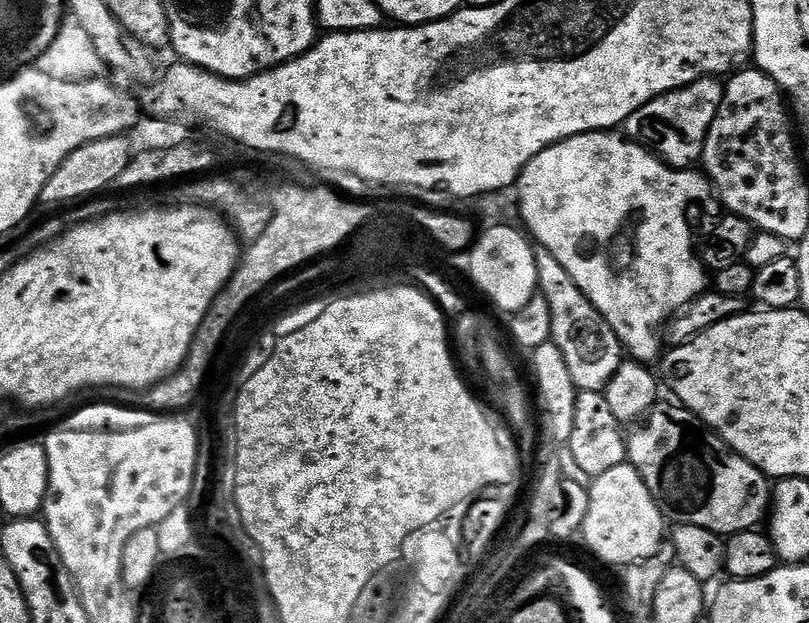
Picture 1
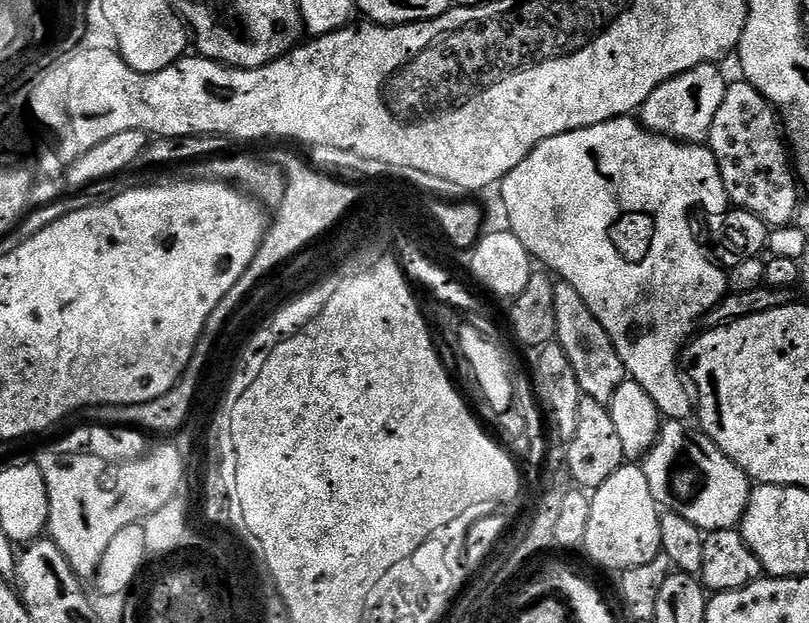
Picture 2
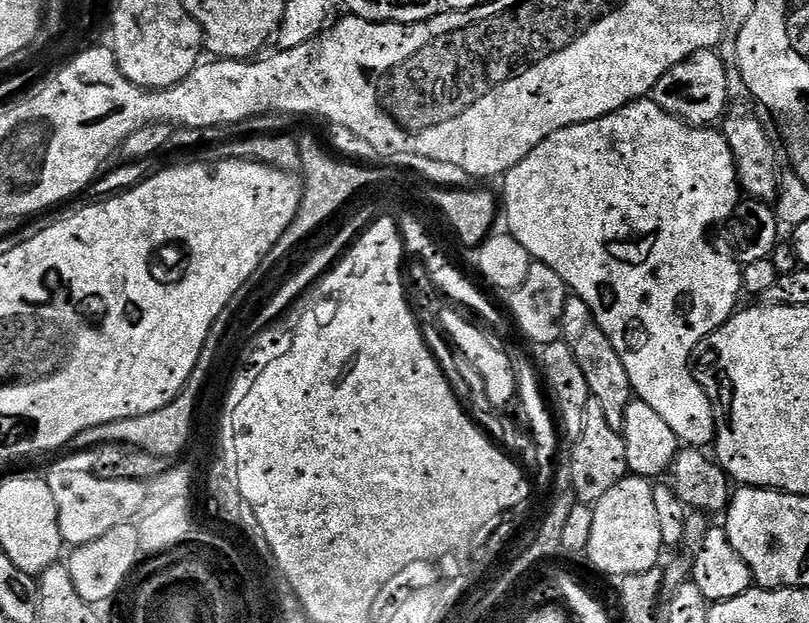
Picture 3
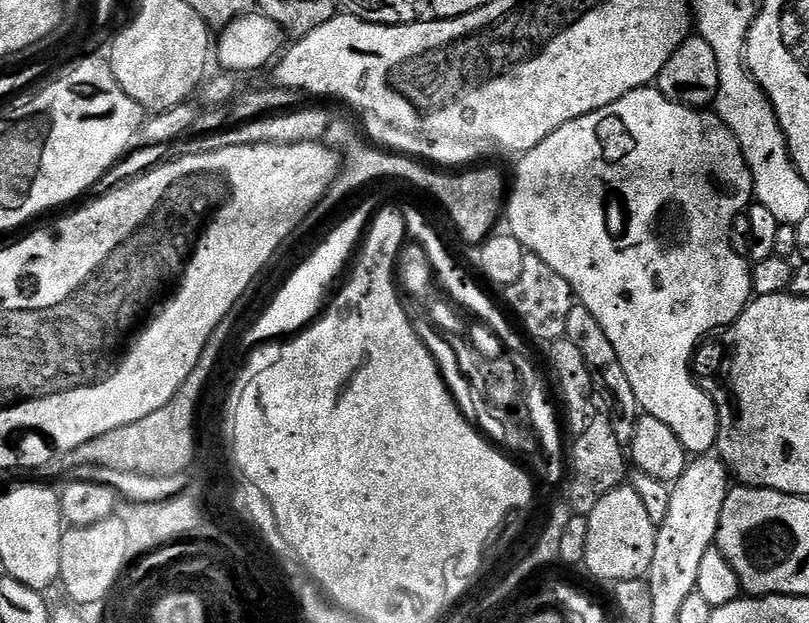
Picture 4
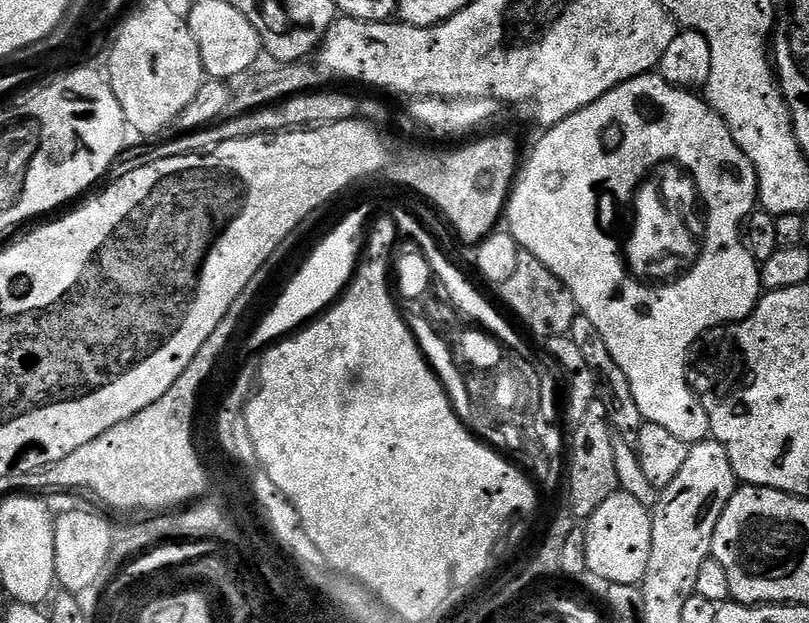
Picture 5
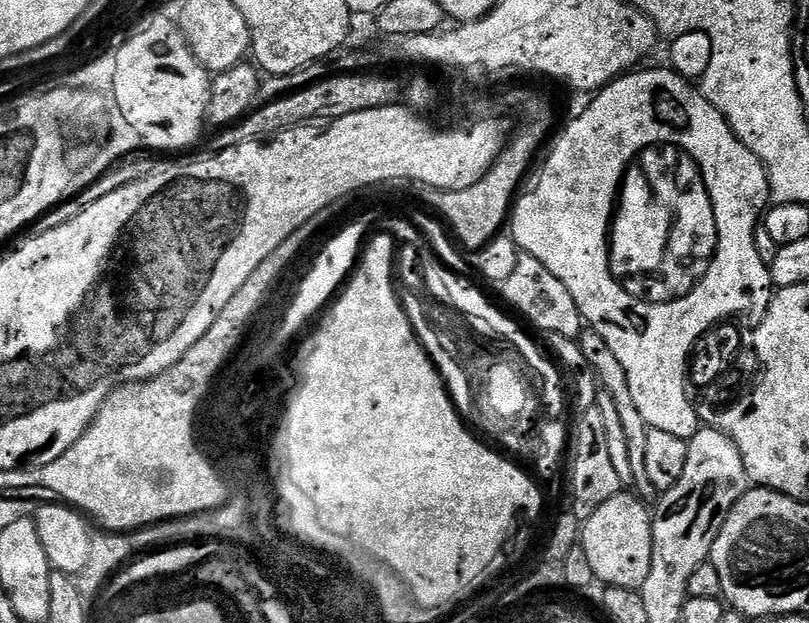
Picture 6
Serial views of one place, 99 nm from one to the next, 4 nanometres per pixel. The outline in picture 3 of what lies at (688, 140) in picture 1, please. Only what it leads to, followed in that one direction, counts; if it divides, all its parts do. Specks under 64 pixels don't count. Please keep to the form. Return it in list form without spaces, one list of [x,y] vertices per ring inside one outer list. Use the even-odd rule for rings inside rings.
[[[716,50],[695,52],[693,56],[670,69],[652,87],[651,100],[658,106],[662,106],[662,110],[666,110],[671,116],[685,120],[694,128],[707,128],[715,125],[717,123],[715,120],[719,121],[729,111],[728,100],[730,101],[728,90],[730,68],[729,65],[724,65],[720,54]]]

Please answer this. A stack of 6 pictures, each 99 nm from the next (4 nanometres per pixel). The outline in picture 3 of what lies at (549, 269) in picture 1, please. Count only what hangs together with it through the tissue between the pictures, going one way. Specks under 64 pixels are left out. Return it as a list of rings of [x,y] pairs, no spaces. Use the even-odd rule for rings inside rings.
[[[569,295],[566,302],[566,314],[562,314],[562,326],[564,327],[562,339],[570,346],[570,350],[574,350],[574,358],[578,358],[578,366],[582,366],[582,374],[586,374],[592,399],[602,406],[602,414],[606,414],[606,422],[610,422],[614,430],[623,433],[626,406],[630,406],[634,393],[630,386],[630,378],[626,374],[626,366],[622,366],[622,358],[618,358],[618,350],[614,350],[614,342],[606,338],[590,306],[586,306],[582,298],[574,295]]]

